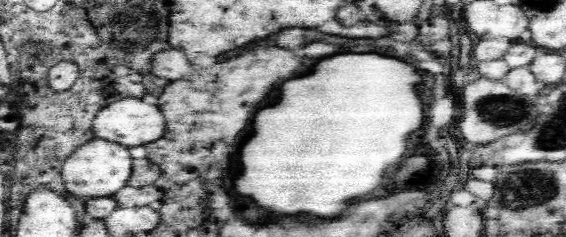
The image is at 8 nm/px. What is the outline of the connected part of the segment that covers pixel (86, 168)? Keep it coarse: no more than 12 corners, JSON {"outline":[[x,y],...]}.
{"outline":[[108,140],[84,144],[62,166],[76,198],[114,198],[134,158]]}

